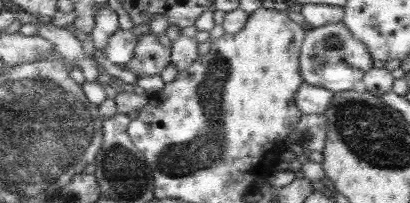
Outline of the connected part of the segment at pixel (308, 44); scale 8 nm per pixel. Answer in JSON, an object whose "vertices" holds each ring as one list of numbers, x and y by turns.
{"vertices":[[342,22,306,31,299,48,298,72,303,82,310,86,324,87,334,93,341,90,364,91,361,78,375,64,366,47,348,32]]}

